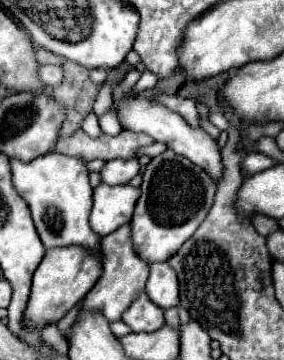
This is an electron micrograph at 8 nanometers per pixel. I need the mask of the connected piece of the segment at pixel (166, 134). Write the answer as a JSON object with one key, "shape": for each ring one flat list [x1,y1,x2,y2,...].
{"shape":[[125,97,121,103,115,105,121,125,125,129,131,131,139,131,139,133,147,133,149,137,153,137,155,141,165,143,169,149,173,149,177,155,187,157,189,161,193,161,195,165,199,165,213,181,219,181,223,175,223,163,221,163,221,147,219,143,207,135,203,129,193,129,189,127,189,123,185,123,185,119,181,119,181,115,177,115,175,111,169,111,167,107,161,107,159,103,151,103,145,97]]}

